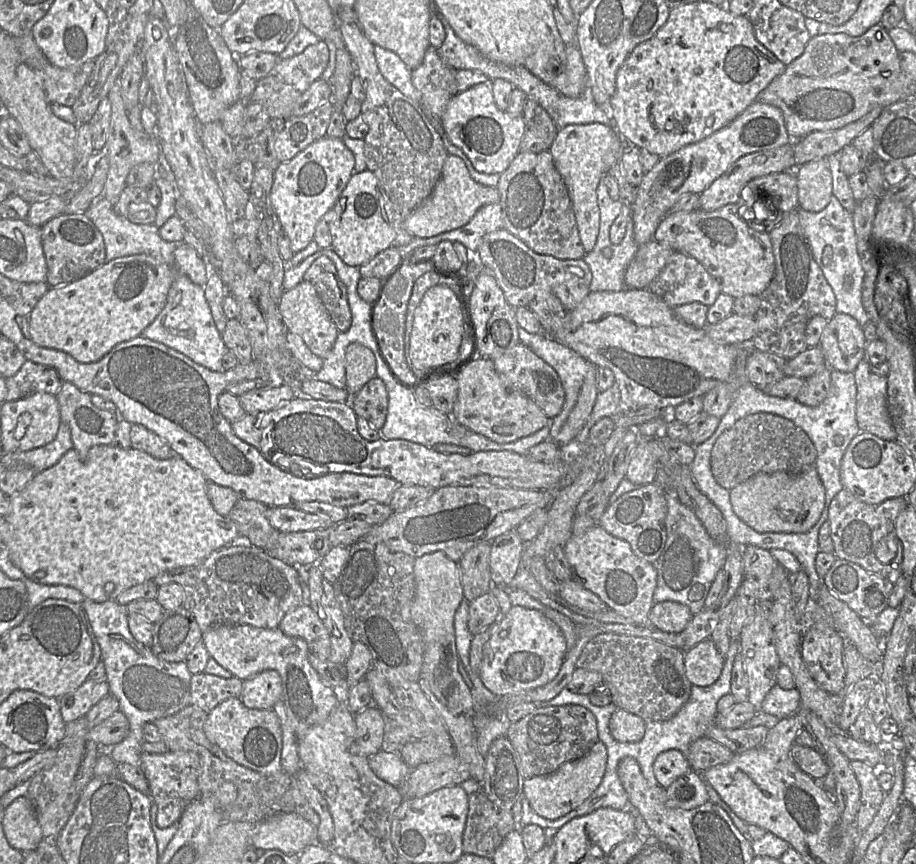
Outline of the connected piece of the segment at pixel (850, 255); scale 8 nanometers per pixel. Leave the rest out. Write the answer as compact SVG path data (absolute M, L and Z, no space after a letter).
M832 195L829 204L822 211L814 213L798 209L797 214L811 246L813 257L835 295L836 313L850 315L863 327L869 320L862 304L865 270L863 258L857 249L852 213L845 210L838 199Z

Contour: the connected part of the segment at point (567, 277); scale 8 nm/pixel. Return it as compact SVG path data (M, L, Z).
M504 228L486 234L475 254L484 269L493 274L513 309L527 307L539 292L548 291L560 300L568 313L590 292L592 274L582 258L557 259L550 255L540 255Z

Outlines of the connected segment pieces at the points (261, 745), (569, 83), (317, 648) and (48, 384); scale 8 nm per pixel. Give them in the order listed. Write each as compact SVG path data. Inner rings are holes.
M240 698L226 699L208 713L204 733L210 742L239 765L264 775L276 775L283 771L282 728L273 709L251 709Z
M566 45L564 62L543 51L534 52L525 62L534 75L567 97L581 96L588 86L588 73L577 45Z
M307 602L288 611L278 627L287 636L304 639L309 652L328 660L331 651L329 633Z
M26 360L19 371L6 378L6 401L24 398L36 392L56 395L62 380L51 368L30 360Z

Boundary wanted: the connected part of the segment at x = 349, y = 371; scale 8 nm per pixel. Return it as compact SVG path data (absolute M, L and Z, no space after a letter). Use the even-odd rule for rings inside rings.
M357 342L351 343L345 353L346 390L355 396L376 376L376 360L372 351Z

